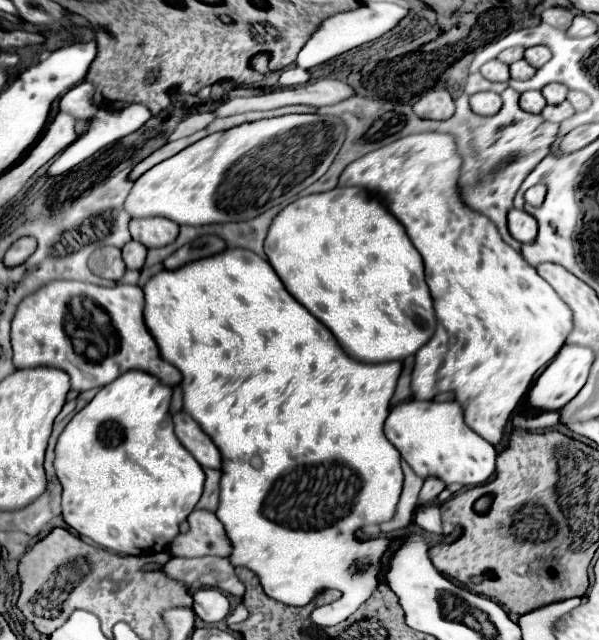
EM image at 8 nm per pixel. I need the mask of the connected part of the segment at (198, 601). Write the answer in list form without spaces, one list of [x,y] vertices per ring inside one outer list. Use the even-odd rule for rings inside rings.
[[[199,588],[193,592],[193,612],[207,624],[215,624],[229,614],[229,600],[217,588]]]

